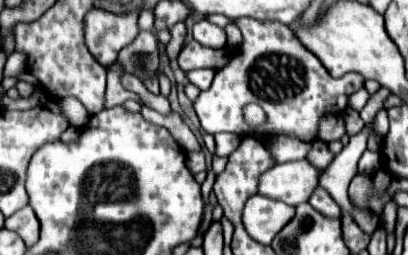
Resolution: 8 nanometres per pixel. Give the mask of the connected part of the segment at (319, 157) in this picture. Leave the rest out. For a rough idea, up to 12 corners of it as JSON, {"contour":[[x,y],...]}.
{"contour":[[315,140],[307,160],[327,168],[333,160],[325,142]]}

